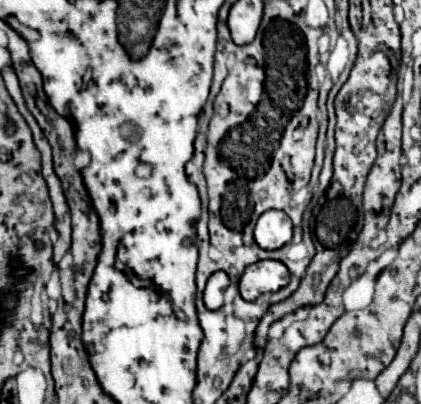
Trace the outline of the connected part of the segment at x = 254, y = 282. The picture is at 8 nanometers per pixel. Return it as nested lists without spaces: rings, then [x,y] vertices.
[[[259,260],[245,268],[239,280],[239,292],[245,300],[255,300],[263,292],[277,292],[289,284],[289,270],[277,260]]]

